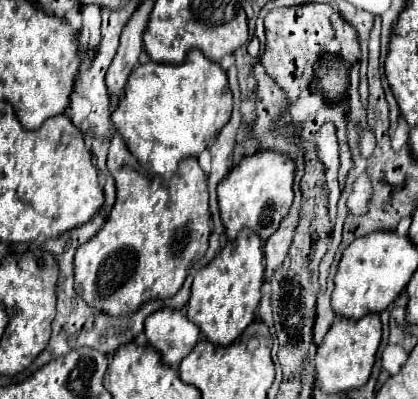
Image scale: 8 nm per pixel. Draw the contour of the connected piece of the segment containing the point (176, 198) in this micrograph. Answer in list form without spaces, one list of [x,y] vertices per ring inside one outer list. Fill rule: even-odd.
[[[111,124],[107,168],[117,184],[117,200],[105,226],[75,252],[79,296],[111,316],[133,314],[147,300],[175,296],[189,268],[203,258],[211,234],[207,176],[197,158],[181,160],[171,180],[155,184],[131,166],[129,156],[123,136]]]

